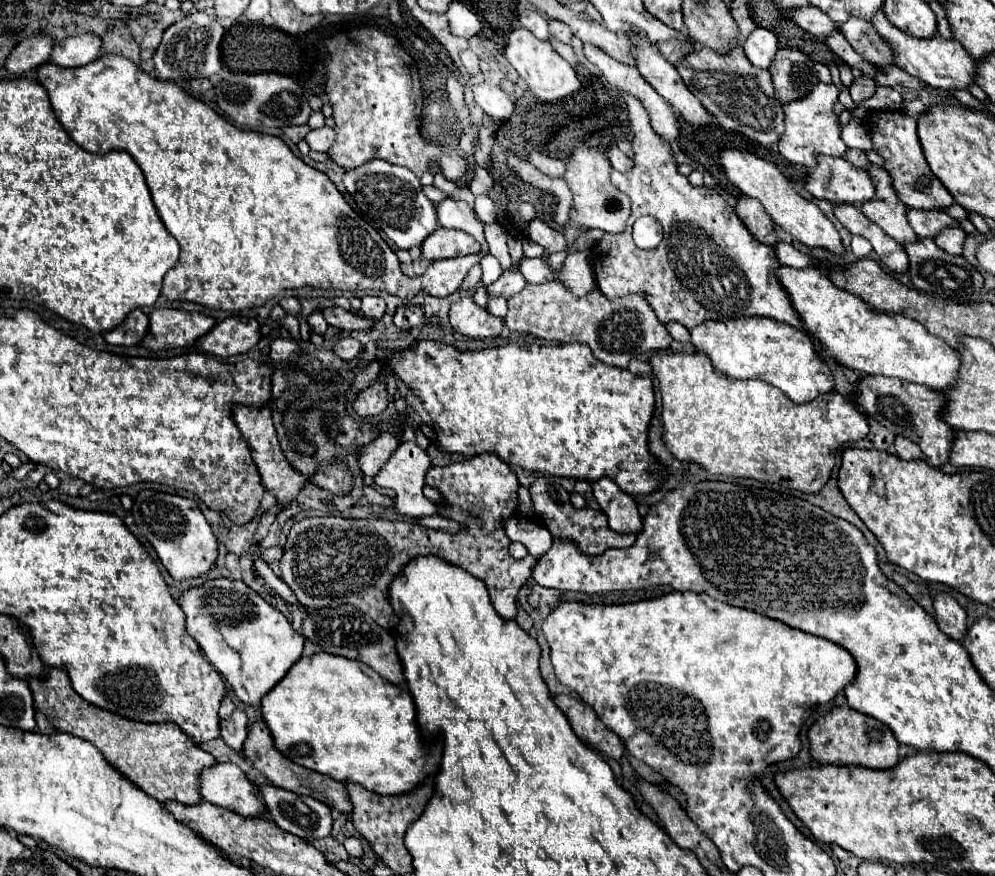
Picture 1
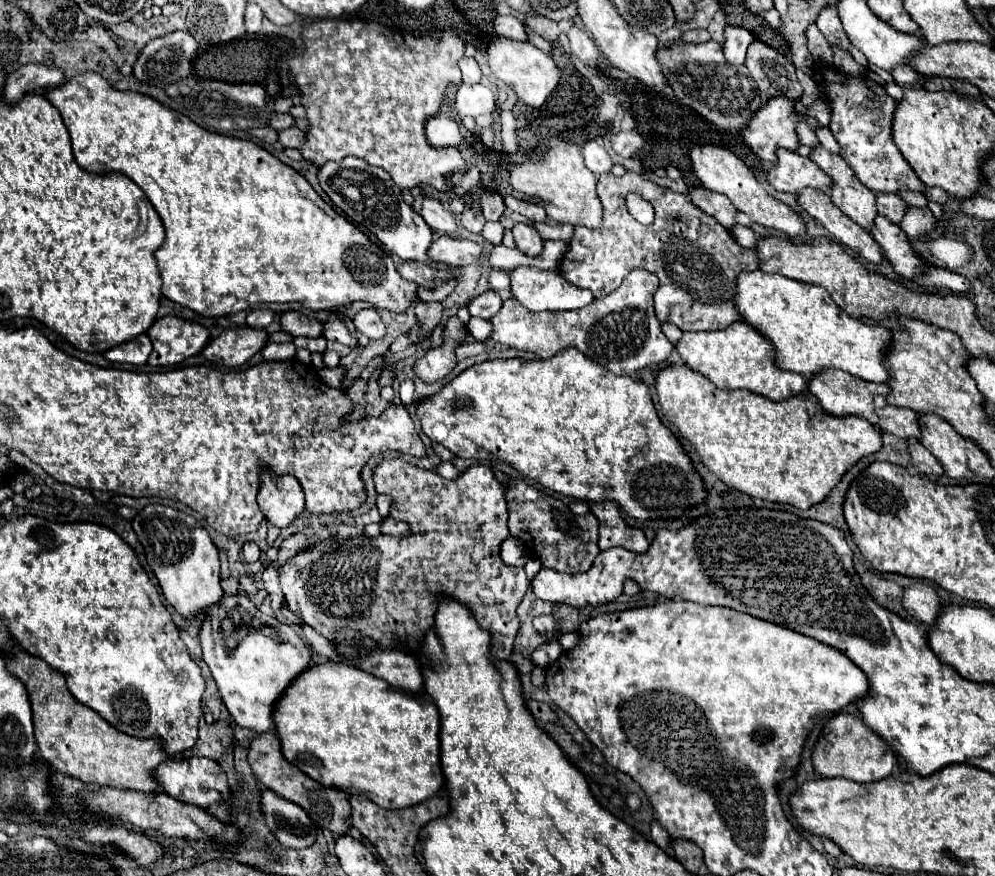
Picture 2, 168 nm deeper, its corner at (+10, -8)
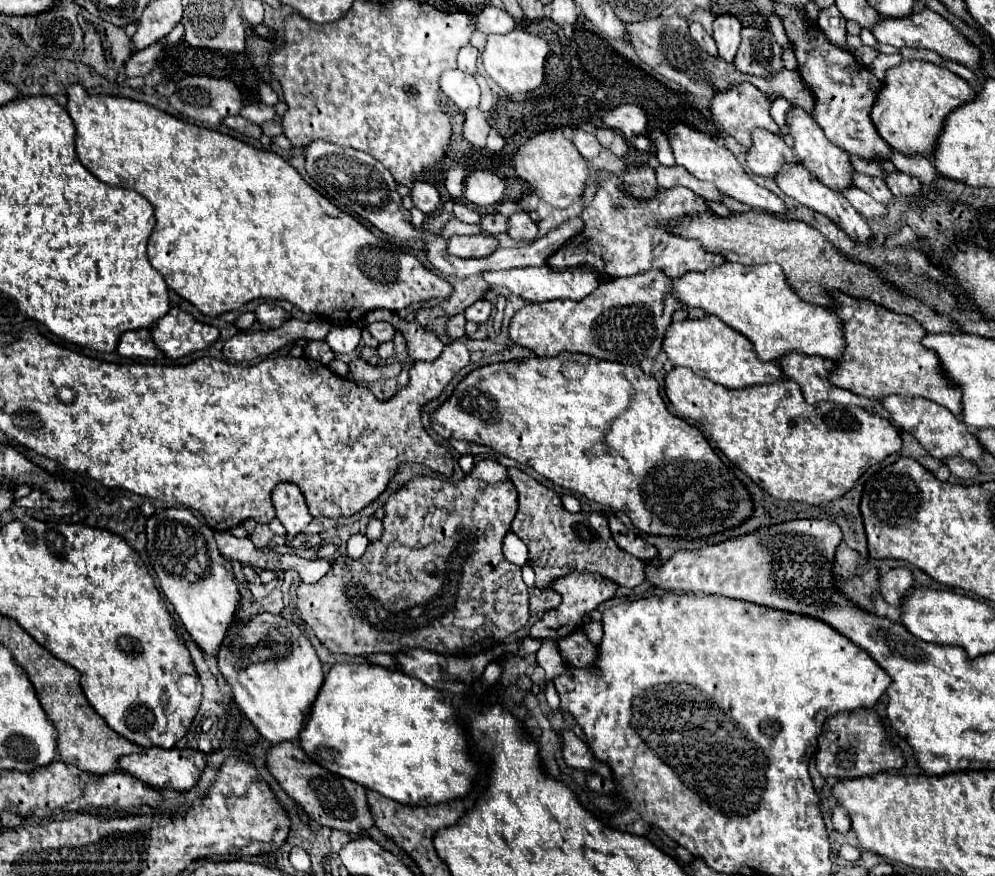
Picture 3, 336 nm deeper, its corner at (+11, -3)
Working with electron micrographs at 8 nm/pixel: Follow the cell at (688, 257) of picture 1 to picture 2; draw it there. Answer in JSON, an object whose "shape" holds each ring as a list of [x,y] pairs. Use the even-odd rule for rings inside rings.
{"shape":[[[611,173],[601,175],[597,183],[597,195],[603,205],[603,223],[597,227],[597,231],[591,231],[589,227],[575,227],[575,235],[569,241],[569,249],[565,257],[559,263],[561,275],[583,289],[591,289],[593,295],[599,299],[605,293],[615,291],[625,275],[633,267],[645,267],[647,271],[655,273],[659,277],[659,291],[655,293],[655,315],[661,323],[673,323],[681,331],[717,331],[725,329],[731,323],[739,321],[741,315],[735,309],[733,295],[735,295],[735,281],[737,275],[743,271],[753,271],[759,269],[757,253],[753,249],[741,247],[729,229],[721,227],[711,215],[705,215],[699,207],[693,207],[691,199],[687,195],[675,193],[671,189],[657,187],[655,183],[643,179],[637,173],[625,173],[621,177],[615,177]],[[627,193],[637,193],[639,197],[647,199],[655,207],[655,221],[651,225],[641,225],[635,221],[627,207],[625,207],[625,197]]]}

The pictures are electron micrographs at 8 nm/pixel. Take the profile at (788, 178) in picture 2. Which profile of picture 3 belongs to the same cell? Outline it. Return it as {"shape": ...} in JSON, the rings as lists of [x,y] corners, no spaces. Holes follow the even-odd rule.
{"shape":[[[754,130],[754,146],[746,156],[746,166],[764,178],[776,178],[784,164],[800,164],[792,148],[786,146],[782,136],[766,130]]]}

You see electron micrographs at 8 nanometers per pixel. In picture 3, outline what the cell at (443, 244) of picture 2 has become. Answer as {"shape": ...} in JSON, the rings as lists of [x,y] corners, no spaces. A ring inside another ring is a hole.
{"shape":[[[492,234],[478,236],[450,236],[446,252],[458,258],[482,258],[496,250],[498,242]]]}

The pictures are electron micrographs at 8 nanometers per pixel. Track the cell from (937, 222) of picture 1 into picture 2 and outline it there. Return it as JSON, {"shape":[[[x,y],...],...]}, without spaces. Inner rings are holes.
{"shape":[[[875,193],[875,205],[877,205],[877,213],[891,219],[893,223],[899,223],[907,209],[907,203],[899,195],[877,195]]]}

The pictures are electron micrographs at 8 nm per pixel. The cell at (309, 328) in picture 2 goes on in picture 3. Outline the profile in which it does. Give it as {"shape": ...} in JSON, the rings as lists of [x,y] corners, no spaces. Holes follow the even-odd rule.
{"shape":[[[260,304],[254,312],[256,312],[258,322],[264,324],[266,328],[278,328],[280,324],[288,320],[288,314],[276,304]]]}

